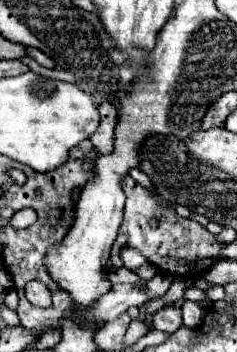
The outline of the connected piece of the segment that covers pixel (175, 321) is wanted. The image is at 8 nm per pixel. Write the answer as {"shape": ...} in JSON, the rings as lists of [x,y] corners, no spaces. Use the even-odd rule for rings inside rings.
{"shape":[[[168,306],[162,308],[160,312],[156,312],[152,316],[152,328],[160,330],[160,332],[176,332],[182,326],[182,310],[178,306]]]}

